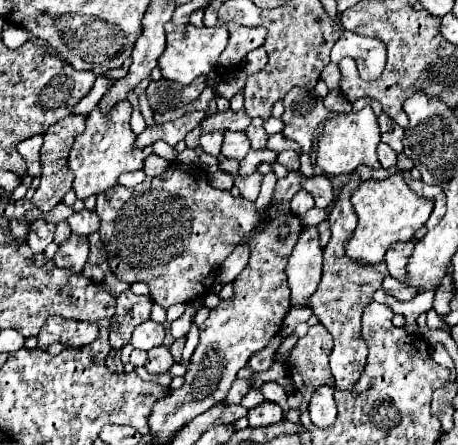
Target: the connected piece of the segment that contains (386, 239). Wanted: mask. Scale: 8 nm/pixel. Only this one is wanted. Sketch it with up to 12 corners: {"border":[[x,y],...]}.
{"border":[[401,173],[353,191],[359,217],[347,255],[381,263],[413,239],[433,201]]}

